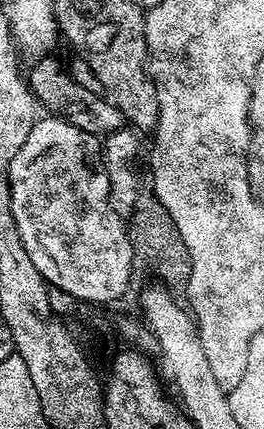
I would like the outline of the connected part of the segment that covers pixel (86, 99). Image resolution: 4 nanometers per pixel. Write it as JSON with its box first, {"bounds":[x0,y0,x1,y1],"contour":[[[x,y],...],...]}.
{"bounds":[27,56,126,136],"contour":[[[53,56],[38,58],[32,63],[33,67],[27,70],[29,90],[44,109],[45,106],[49,109],[46,111],[52,117],[62,118],[67,124],[98,136],[110,134],[126,125],[123,112],[119,112],[119,108],[115,108],[113,102],[106,97],[87,92],[82,85],[69,77],[68,69],[64,65],[60,66],[55,59]]]}

